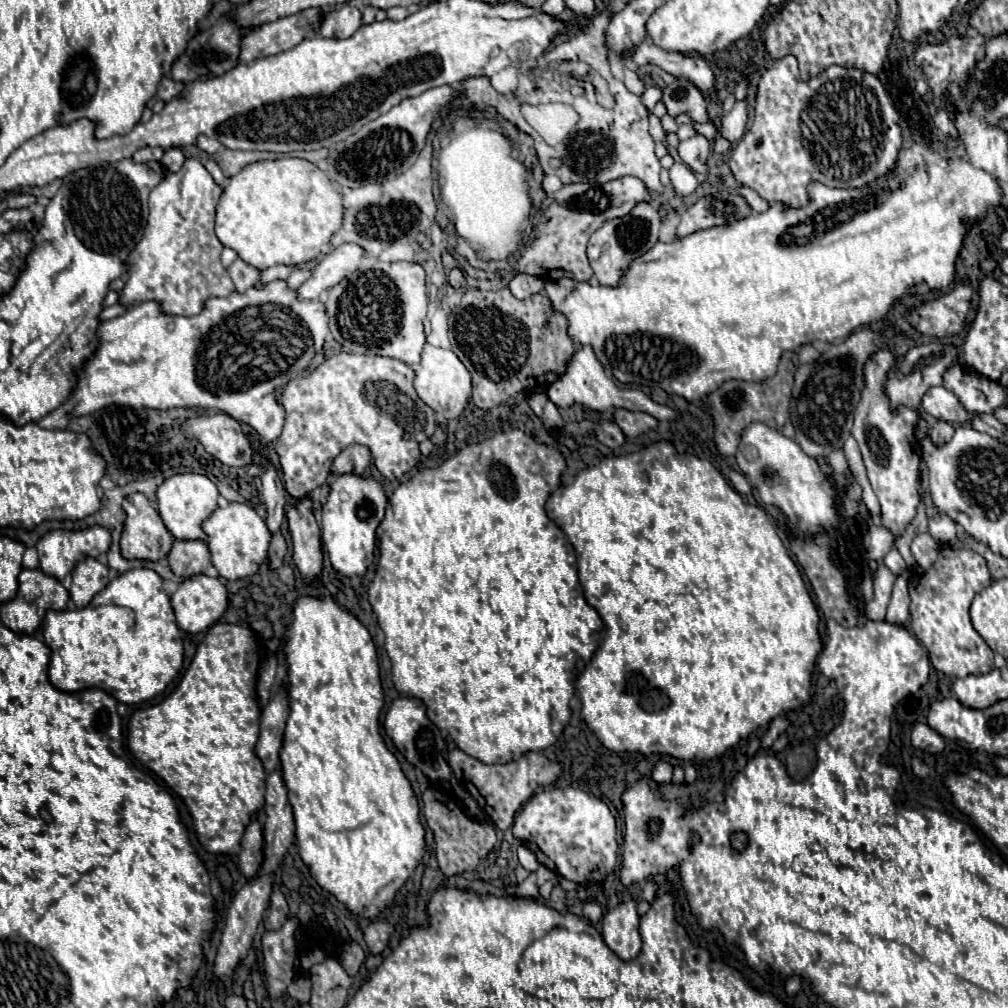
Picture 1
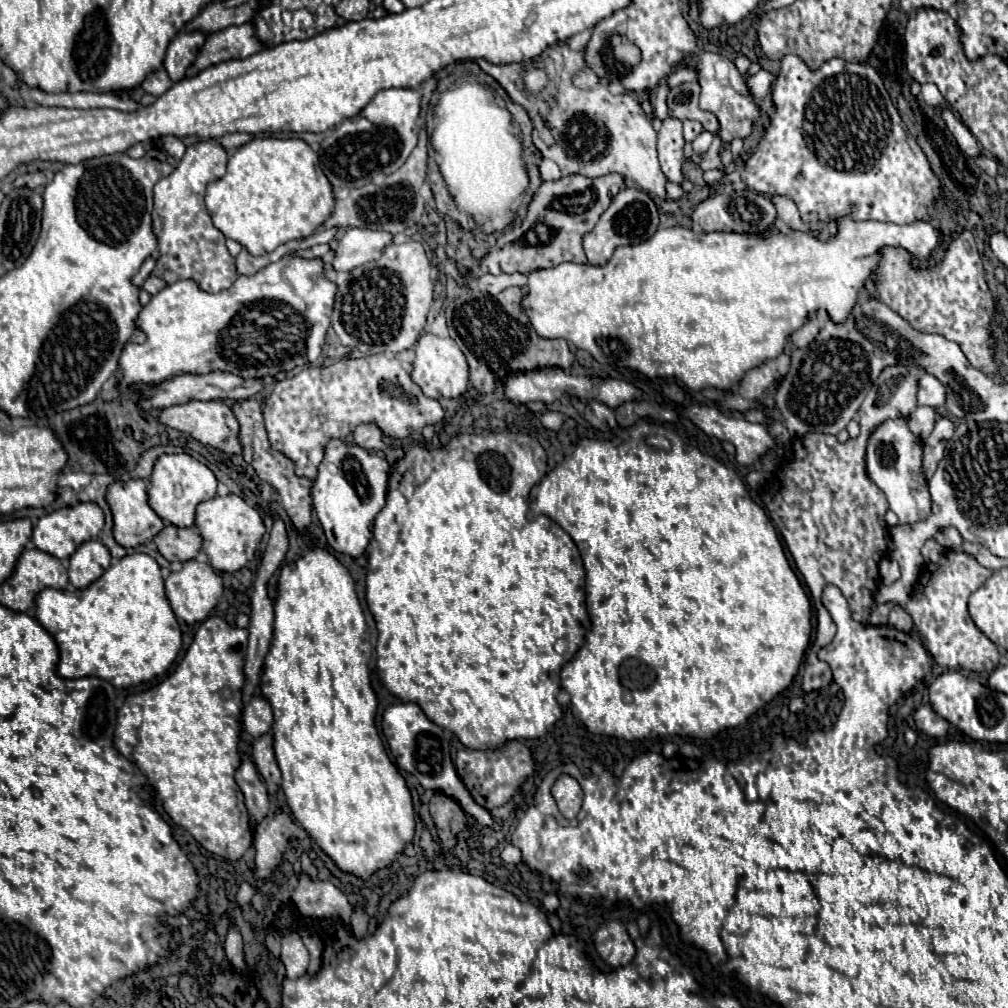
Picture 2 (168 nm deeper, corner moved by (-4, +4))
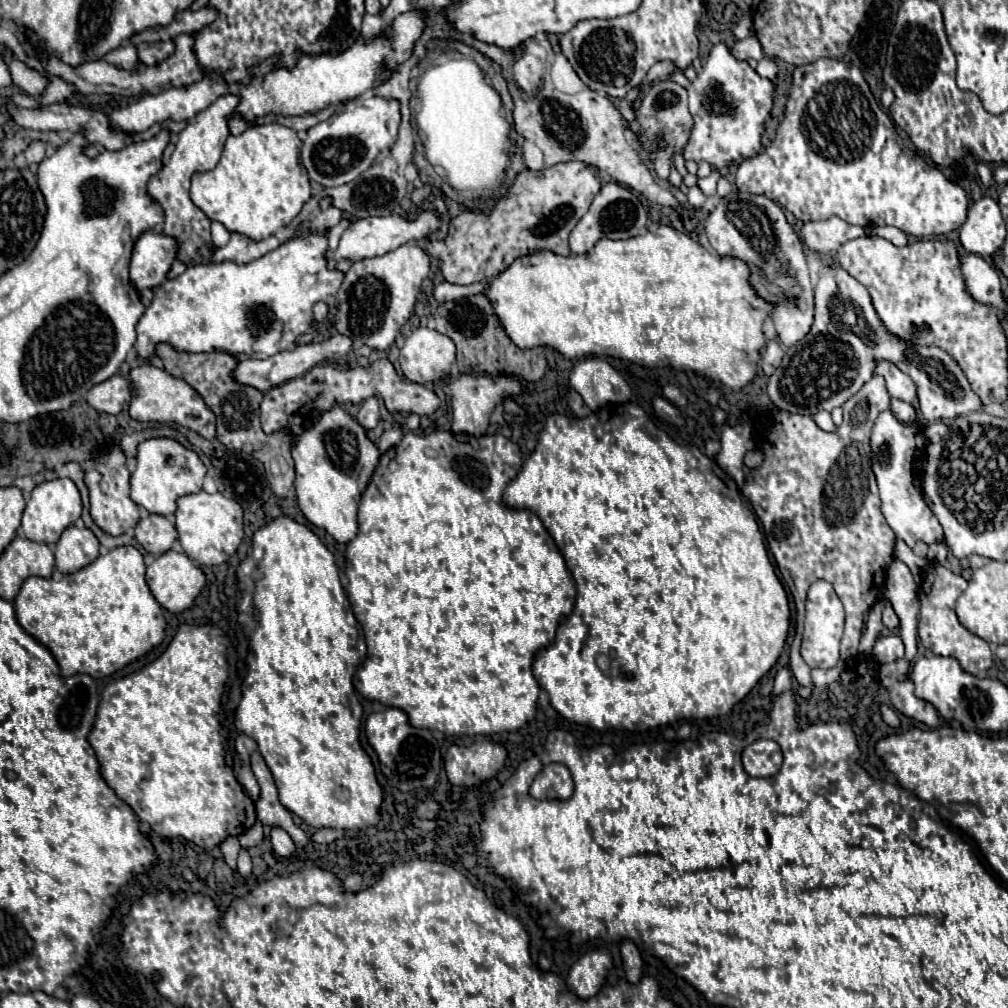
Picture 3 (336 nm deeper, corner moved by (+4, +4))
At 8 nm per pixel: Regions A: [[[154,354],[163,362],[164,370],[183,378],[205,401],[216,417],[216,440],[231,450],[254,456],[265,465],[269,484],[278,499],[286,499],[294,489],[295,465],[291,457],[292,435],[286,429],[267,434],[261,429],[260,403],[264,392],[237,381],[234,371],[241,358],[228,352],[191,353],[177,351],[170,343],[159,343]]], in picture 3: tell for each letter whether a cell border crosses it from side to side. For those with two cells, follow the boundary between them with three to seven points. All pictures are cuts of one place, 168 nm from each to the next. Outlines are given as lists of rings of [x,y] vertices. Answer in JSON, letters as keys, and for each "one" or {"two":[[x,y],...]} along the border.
{"A":"one"}

